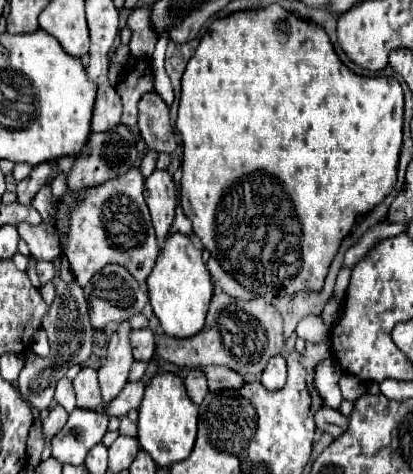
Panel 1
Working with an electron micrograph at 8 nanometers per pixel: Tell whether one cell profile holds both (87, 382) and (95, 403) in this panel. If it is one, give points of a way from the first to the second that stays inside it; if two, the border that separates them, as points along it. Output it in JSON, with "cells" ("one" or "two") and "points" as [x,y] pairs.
{"cells":"one","points":[[90,402]]}

